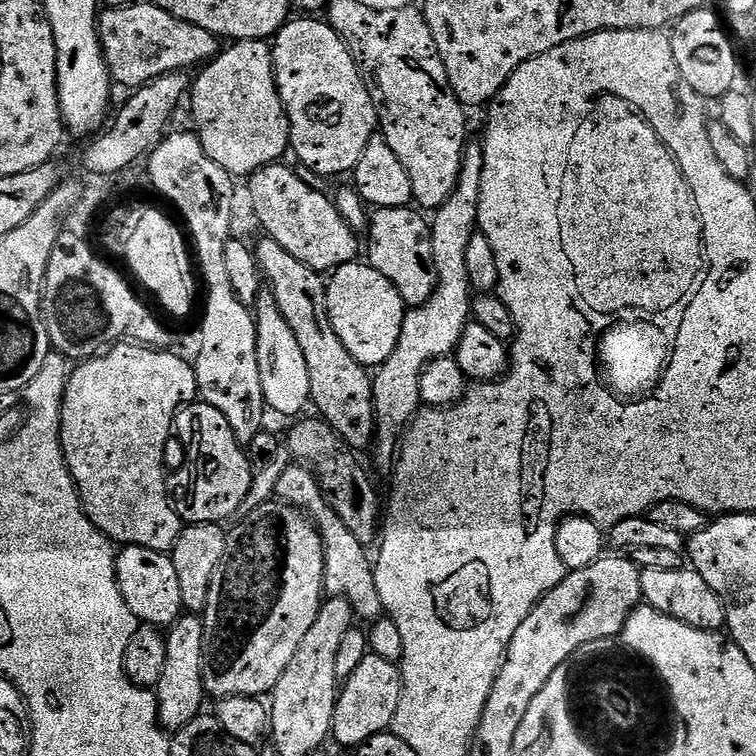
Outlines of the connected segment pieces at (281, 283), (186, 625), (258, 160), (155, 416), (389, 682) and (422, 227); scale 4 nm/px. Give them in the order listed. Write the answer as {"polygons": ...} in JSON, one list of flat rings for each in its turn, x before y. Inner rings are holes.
{"polygons":[[[269,235,263,237,257,244,254,244,256,261,260,264,260,270,267,287,274,294,278,302,280,313,286,322,290,322,290,328,298,338,298,346,302,346,302,354,306,358,306,366,310,370,310,394,311,403,316,404,319,415,325,424,329,424,335,432,342,437,353,450,360,448,371,449,376,439,376,411,374,410,374,398,372,397,372,376,369,369,359,364,342,340,335,333,334,326,331,325,330,310,327,309,327,283,321,273,315,272,310,266,298,262,294,254,282,250,278,242]],[[184,614,166,632,166,670,155,686,156,705,160,726,165,730,185,728,196,716,206,701,202,682,202,646,204,645,204,621,199,615]],[[237,40,229,43,217,55,199,69,200,77,190,84,190,104,192,100,192,116,196,119,194,131,200,138,200,144,206,154,222,170,229,172,233,178,251,177,252,173,268,164,277,163,280,156,290,148,290,126,288,115,284,109,282,98,276,85,276,71,272,61,272,44,267,40]],[[121,342,73,367,60,415,64,460,84,503,84,513,91,518,97,532,104,533,117,545,146,546,159,552,168,552,174,546,182,521,170,496,168,500,164,451,168,448,168,435,174,432,176,413,197,396,195,367,175,356,172,350]],[[371,654,366,657,362,666,358,666,358,670,354,670,354,674,350,674,350,678,343,681,339,689,332,719,331,739,355,749,379,732,389,731,394,714,398,710,401,683,401,669,393,661]],[[415,207,377,208,366,229,366,260,378,274,386,274,408,308,421,308,436,289,432,230],[368,236,368,240,367,240],[368,252,368,256,367,256]]]}

